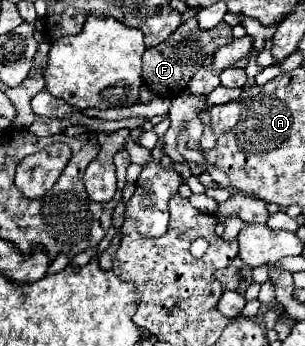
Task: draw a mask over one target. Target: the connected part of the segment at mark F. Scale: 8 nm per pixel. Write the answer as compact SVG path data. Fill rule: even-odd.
M188 18L186 22L180 24L180 28L176 28L178 32L172 32L172 36L168 40L164 40L162 44L148 48L144 52L142 58L142 78L144 84L156 94L156 96L164 96L164 98L174 98L178 94L182 94L182 90L186 90L190 78L202 68L208 66L216 54L216 50L228 42L232 42L232 26L228 26L226 22L218 24L212 30L202 30L196 22L196 18Z

